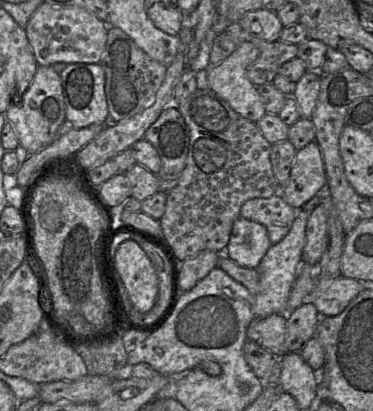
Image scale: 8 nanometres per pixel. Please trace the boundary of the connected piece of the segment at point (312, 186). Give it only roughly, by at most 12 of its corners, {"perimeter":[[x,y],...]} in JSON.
{"perimeter":[[296,152],[284,201],[300,210],[326,188],[322,152]]}

